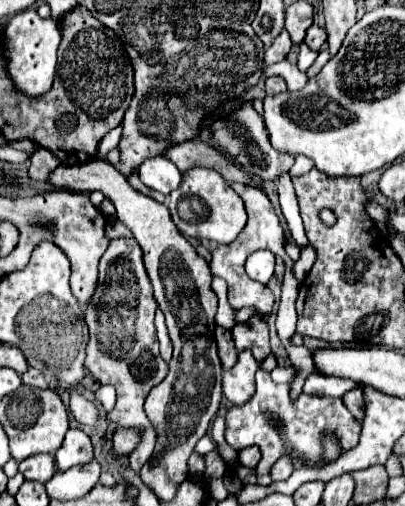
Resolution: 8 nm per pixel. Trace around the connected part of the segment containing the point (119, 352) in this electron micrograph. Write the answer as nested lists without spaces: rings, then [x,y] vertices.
[[[114,239],[100,259],[98,287],[86,307],[86,323],[90,329],[86,367],[102,385],[112,385],[116,389],[116,407],[106,415],[106,423],[116,423],[116,429],[138,429],[140,441],[128,455],[134,471],[142,469],[142,465],[150,459],[156,441],[154,427],[144,413],[144,399],[168,373],[168,365],[158,353],[154,327],[156,307],[158,303],[154,301],[150,289],[150,277],[144,269],[140,245],[134,239]]]

